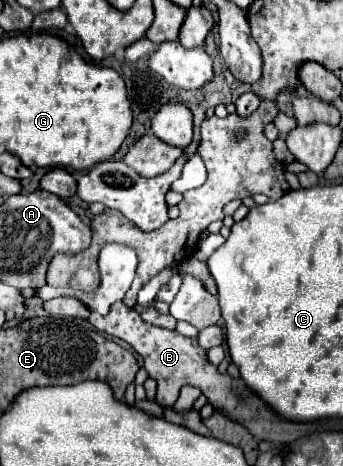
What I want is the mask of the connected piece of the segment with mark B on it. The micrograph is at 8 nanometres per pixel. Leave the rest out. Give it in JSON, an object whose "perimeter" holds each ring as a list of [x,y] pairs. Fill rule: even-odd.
{"perimeter":[[[115,303],[107,315],[97,315],[91,313],[87,319],[97,331],[119,337],[127,341],[141,357],[143,357],[143,367],[147,369],[149,377],[157,381],[157,403],[163,407],[173,407],[179,395],[179,389],[183,385],[193,385],[201,389],[201,393],[207,397],[207,401],[213,405],[215,411],[227,415],[231,421],[239,421],[245,425],[251,435],[259,441],[273,441],[273,443],[283,443],[289,445],[307,433],[315,431],[315,423],[295,423],[279,417],[259,395],[251,393],[247,389],[245,381],[241,377],[233,379],[229,373],[219,373],[217,365],[209,363],[207,351],[197,343],[197,337],[183,337],[177,331],[167,331],[155,325],[145,323],[135,309],[125,307],[123,303]]]}

